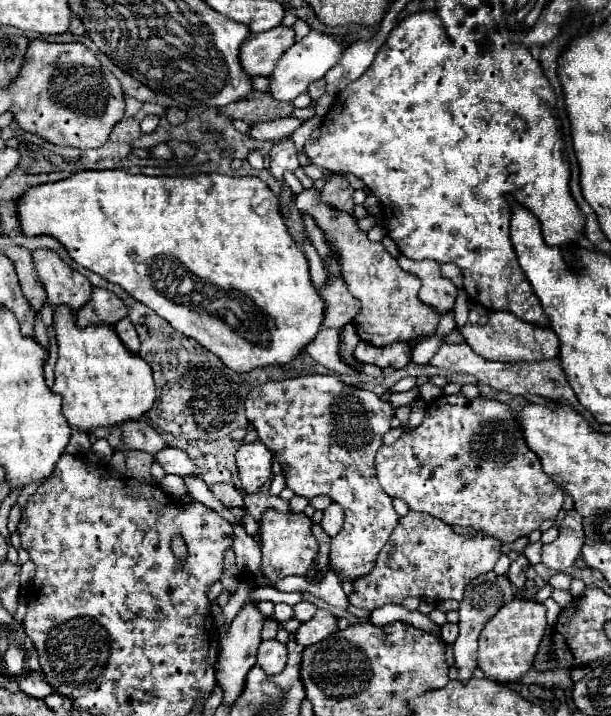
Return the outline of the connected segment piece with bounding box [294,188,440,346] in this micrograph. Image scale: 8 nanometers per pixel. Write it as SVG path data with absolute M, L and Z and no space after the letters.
M316 188L298 194L294 204L300 214L314 218L324 236L330 236L330 240L326 242L334 244L334 252L338 252L338 262L342 264L342 276L346 280L346 286L362 302L360 312L354 318L354 326L364 342L372 346L388 346L398 340L410 342L420 334L436 332L440 314L428 304L422 304L422 300L418 300L418 276L398 268L398 262L386 252L382 242L372 242L368 234L358 228L354 214L338 212L338 208L322 204L320 192Z

